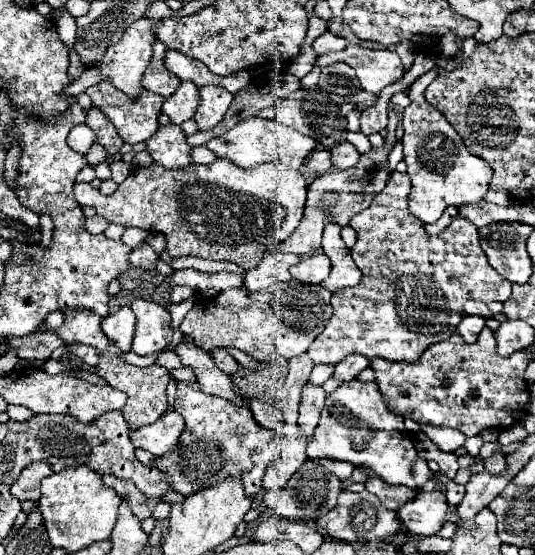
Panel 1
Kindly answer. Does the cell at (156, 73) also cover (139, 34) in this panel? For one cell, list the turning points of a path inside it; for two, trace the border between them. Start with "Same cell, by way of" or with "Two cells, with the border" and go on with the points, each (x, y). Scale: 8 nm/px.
Two cells, with the border (145, 90), (145, 87), (142, 85), (142, 79), (151, 61), (153, 55), (152, 43), (156, 39)

